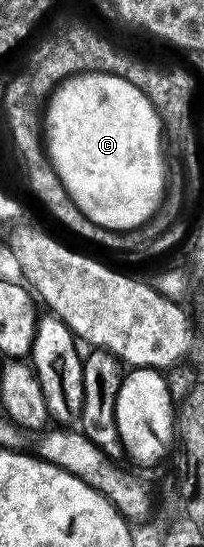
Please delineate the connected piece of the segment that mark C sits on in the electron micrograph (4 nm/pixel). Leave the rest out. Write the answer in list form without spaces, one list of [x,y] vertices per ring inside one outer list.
[[[81,74],[78,78],[71,78],[69,81],[58,86],[53,97],[47,103],[47,113],[43,118],[43,126],[47,131],[47,149],[49,158],[53,161],[53,168],[59,172],[59,176],[65,185],[65,193],[73,197],[73,202],[81,209],[96,226],[105,230],[128,232],[139,230],[145,227],[156,217],[164,205],[167,195],[167,183],[170,180],[170,163],[165,162],[165,146],[167,148],[167,131],[163,125],[162,115],[158,107],[151,104],[141,89],[129,82],[128,77],[107,76],[106,74]]]

